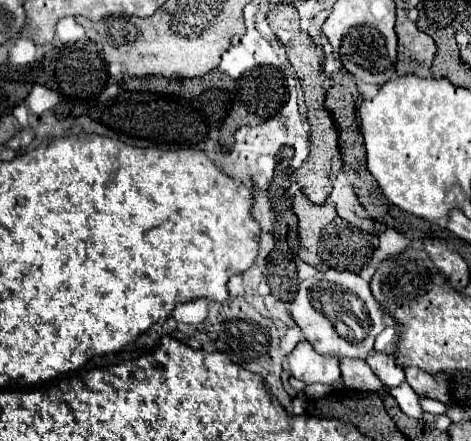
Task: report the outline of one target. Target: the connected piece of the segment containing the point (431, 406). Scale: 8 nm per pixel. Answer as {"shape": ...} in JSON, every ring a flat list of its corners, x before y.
{"shape":[[419,395,419,401,424,411,431,414,445,415,447,405,435,399,428,398,424,395]]}

